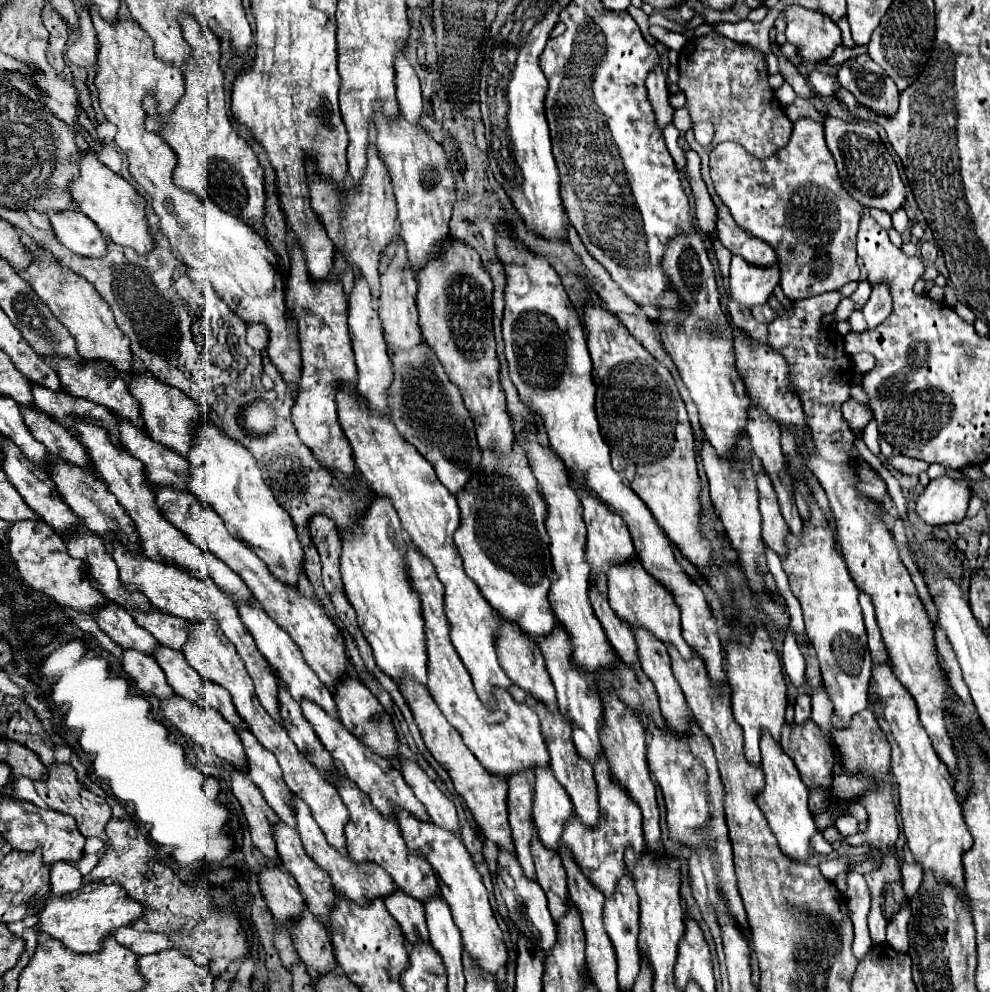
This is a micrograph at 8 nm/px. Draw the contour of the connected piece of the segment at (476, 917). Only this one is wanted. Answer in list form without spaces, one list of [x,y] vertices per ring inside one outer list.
[[[396,810],[396,820],[404,834],[408,850],[416,852],[418,856],[424,856],[424,860],[428,860],[428,864],[432,864],[438,880],[444,884],[444,886],[440,886],[440,894],[452,910],[452,920],[462,934],[464,950],[472,956],[472,960],[484,972],[498,974],[498,970],[504,968],[508,962],[508,950],[502,940],[502,930],[490,908],[488,892],[486,892],[482,878],[472,862],[472,856],[468,854],[466,846],[462,844],[462,838],[458,838],[456,834],[452,834],[444,828],[438,828],[436,824],[420,822],[402,810]]]

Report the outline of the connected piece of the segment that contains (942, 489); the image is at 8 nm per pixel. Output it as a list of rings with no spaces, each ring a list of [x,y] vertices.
[[[940,476],[930,480],[916,502],[918,516],[932,524],[960,522],[966,518],[966,510],[972,498],[972,488],[966,480],[954,480],[950,476]]]

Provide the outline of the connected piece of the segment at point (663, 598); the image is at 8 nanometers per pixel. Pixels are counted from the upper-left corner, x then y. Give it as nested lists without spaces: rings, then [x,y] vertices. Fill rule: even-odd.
[[[632,560],[632,564],[616,564],[608,570],[608,600],[612,610],[630,626],[642,626],[650,630],[656,638],[662,642],[672,642],[682,658],[690,660],[692,650],[686,642],[682,642],[682,630],[680,630],[680,608],[674,602],[672,592],[664,588],[660,582],[656,582],[654,576],[650,576],[638,560]]]

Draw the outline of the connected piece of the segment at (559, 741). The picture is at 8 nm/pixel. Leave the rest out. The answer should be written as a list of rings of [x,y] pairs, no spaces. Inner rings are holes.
[[[512,684],[512,698],[516,702],[534,702],[536,714],[540,718],[540,728],[542,728],[542,736],[550,754],[550,766],[554,770],[556,780],[564,786],[564,790],[568,792],[572,804],[574,804],[574,812],[576,816],[586,824],[586,826],[594,826],[598,822],[598,792],[596,792],[596,782],[594,782],[594,772],[592,766],[586,760],[580,760],[580,756],[576,756],[576,748],[572,744],[572,728],[568,728],[568,720],[564,720],[564,716],[560,712],[548,712],[544,708],[544,704],[540,704],[540,700],[536,700],[534,696],[528,696],[528,692],[520,690],[520,686]]]

